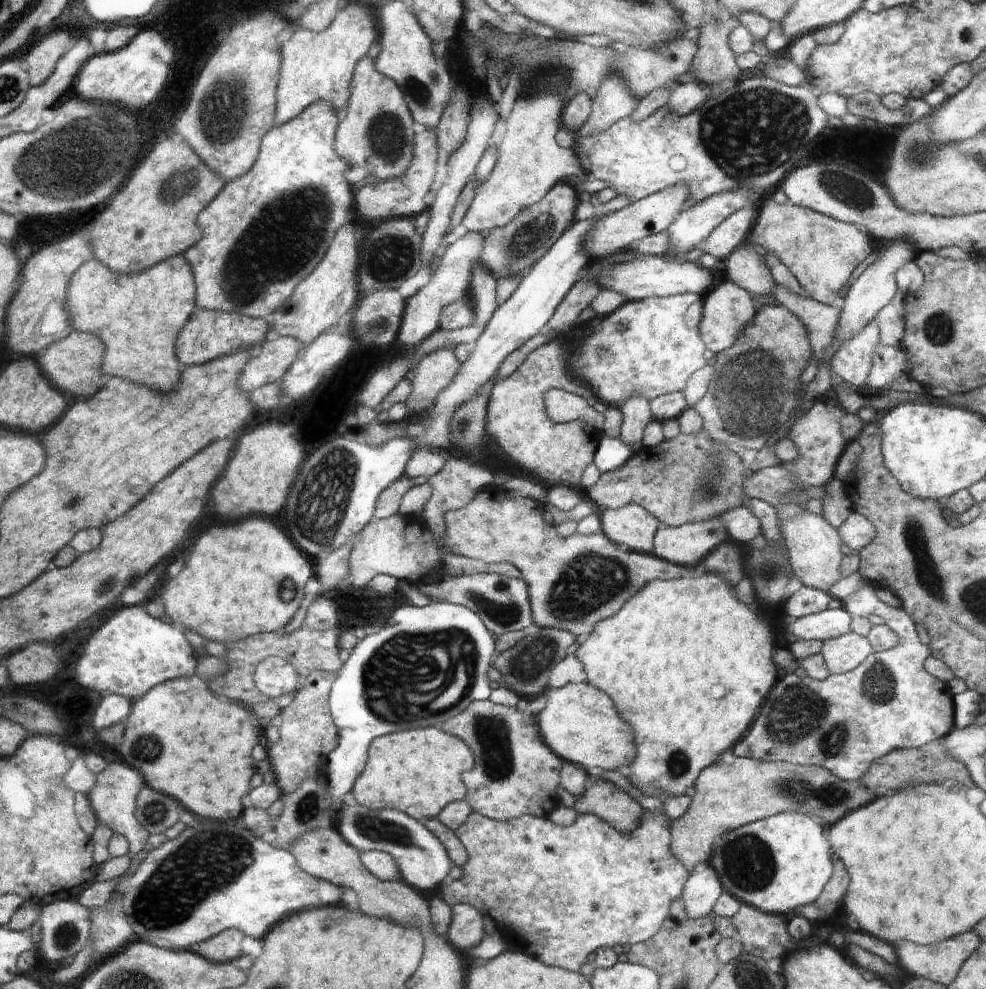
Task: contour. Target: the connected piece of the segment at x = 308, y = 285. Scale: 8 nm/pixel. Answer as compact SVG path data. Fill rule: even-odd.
M354 223L348 226L342 226L338 229L338 234L334 236L334 240L330 243L327 250L327 256L324 257L318 266L298 285L298 288L291 294L290 299L283 302L278 309L269 317L272 320L272 329L280 337L292 337L298 339L303 348L309 345L319 334L325 330L331 329L339 324L346 316L346 312L356 304L356 296L358 296L359 276L358 270L358 234L356 228L352 228Z

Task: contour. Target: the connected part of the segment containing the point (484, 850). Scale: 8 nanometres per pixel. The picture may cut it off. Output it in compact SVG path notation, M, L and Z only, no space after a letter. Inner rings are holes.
M473 810L470 813L470 816L468 816L468 818L466 819L466 822L464 822L464 824L462 824L460 828L457 828L455 830L457 837L462 841L462 844L464 845L464 848L467 850L468 853L468 860L461 866L462 877L459 879L450 879L450 881L441 888L439 896L447 905L450 905L451 907L455 904L462 903L472 905L473 907L476 907L476 910L485 910L486 914L488 914L492 918L492 920L494 920L500 938L502 938L504 942L508 942L511 947L517 952L524 953L525 955L530 955L531 957L534 957L535 959L538 959L539 961L542 961L547 965L566 968L566 970L572 970L572 972L578 973L580 970L580 966L582 966L582 964L584 964L584 962L588 960L588 954L590 954L590 952L594 952L596 948L600 949L600 944L635 945L636 943L647 941L649 938L654 937L655 934L659 932L660 925L663 924L668 916L668 913L670 912L669 908L672 904L672 901L681 896L681 894L683 893L683 887L686 885L687 878L690 876L690 873L687 871L687 867L685 867L683 863L681 863L670 850L669 844L671 841L671 829L669 829L668 825L670 825L671 822L672 820L668 818L666 812L664 811L660 812L646 810L646 812L643 814L643 820L639 822L639 825L635 829L632 829L631 831L621 831L620 829L613 827L608 821L601 819L598 815L595 814L577 814L576 818L568 826L564 826L553 823L548 816L536 817L534 815L522 815L518 818L513 818L510 820L497 821L496 819L489 819L486 815L480 814L479 812Z

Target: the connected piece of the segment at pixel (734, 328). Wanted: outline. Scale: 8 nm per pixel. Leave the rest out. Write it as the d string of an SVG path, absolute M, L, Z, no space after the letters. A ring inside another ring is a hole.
M732 282L720 283L715 289L706 292L703 298L703 312L699 325L711 355L731 347L739 334L754 321L756 312L758 312L757 303L753 301L751 295L744 288Z

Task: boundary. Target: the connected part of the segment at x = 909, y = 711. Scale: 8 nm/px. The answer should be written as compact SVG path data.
M866 580L843 603L852 616L880 616L899 634L899 643L894 648L873 652L850 672L829 674L822 682L787 673L772 690L772 698L764 702L756 726L732 748L736 756L828 766L832 774L840 774L844 780L862 780L877 758L894 749L920 748L930 741L940 741L951 732L955 726L952 694L942 680L924 670L922 664L933 650L919 637L916 622L904 610L884 604L877 597L876 586Z

